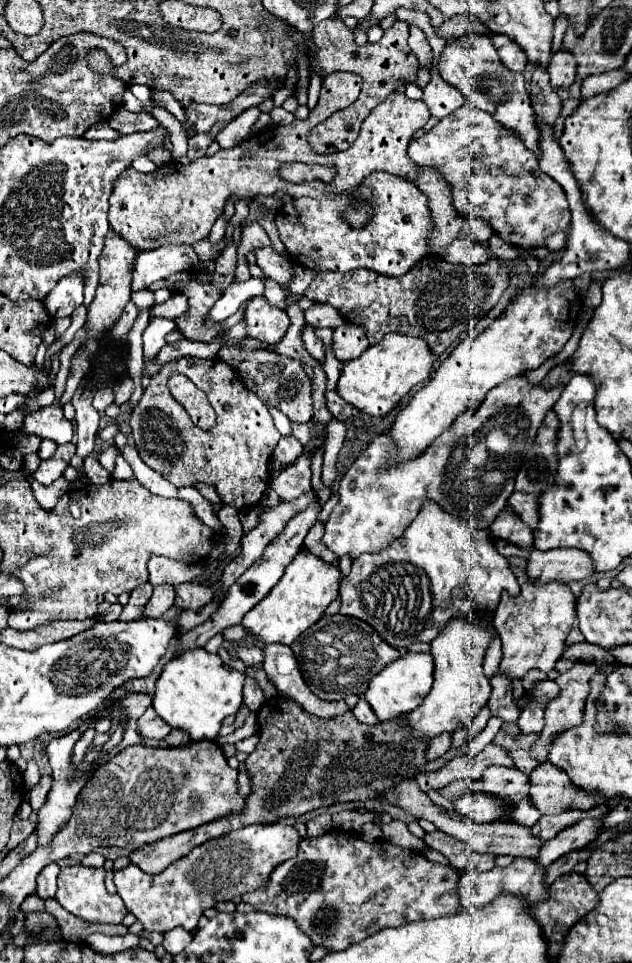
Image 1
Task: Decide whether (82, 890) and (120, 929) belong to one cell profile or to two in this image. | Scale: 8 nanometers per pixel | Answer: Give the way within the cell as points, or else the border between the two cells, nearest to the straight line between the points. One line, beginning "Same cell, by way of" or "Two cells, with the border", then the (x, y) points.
Two cells, with the border (56, 898), (63, 909), (79, 917), (79, 919), (83, 919), (83, 921), (99, 922), (101, 924), (122, 923)

